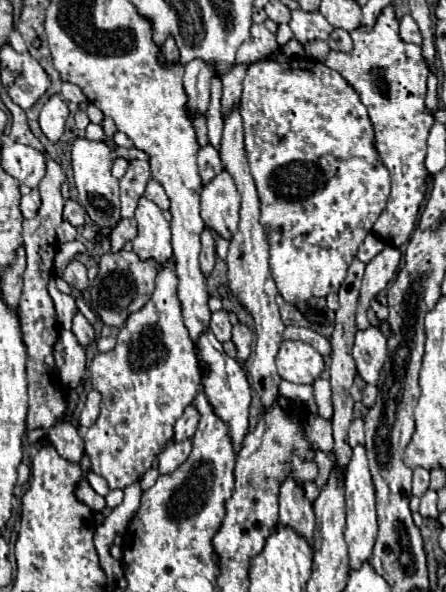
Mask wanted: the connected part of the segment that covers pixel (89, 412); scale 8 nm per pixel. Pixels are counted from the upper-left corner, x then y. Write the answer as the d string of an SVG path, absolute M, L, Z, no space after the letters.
M92 390L88 394L88 400L86 400L86 406L82 410L82 416L80 416L80 424L82 426L92 426L96 422L100 414L100 392L98 390Z

